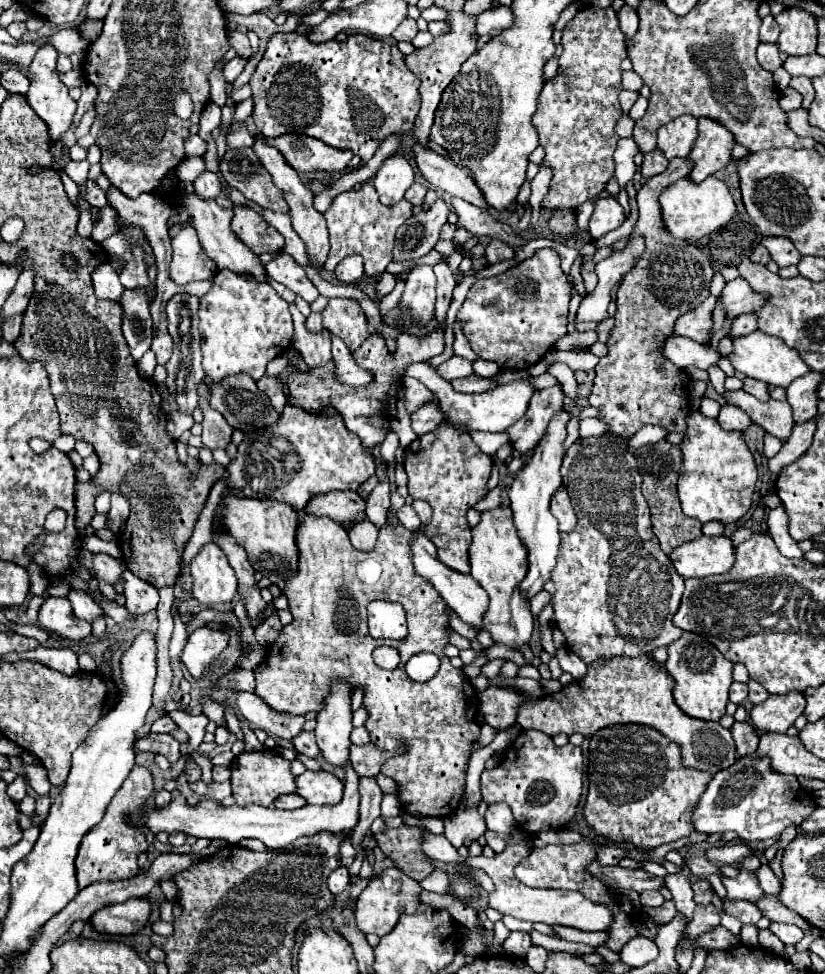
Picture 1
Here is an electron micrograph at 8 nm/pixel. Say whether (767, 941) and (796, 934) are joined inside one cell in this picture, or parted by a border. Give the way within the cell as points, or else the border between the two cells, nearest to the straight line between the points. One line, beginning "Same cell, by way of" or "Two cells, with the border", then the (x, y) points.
Two cells, with the border (769, 929), (785, 945)

